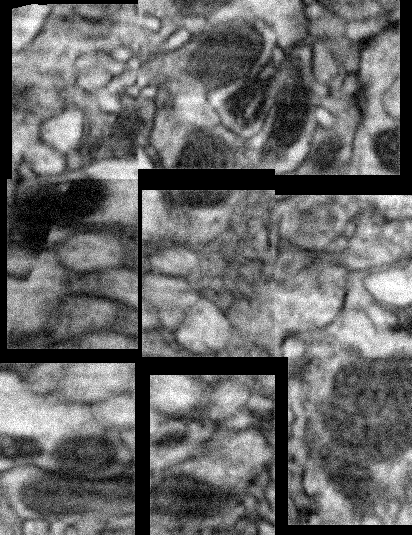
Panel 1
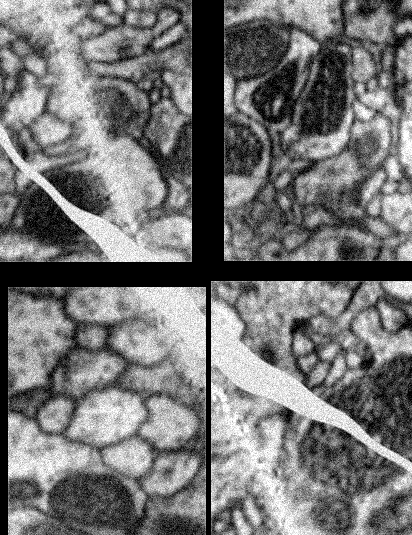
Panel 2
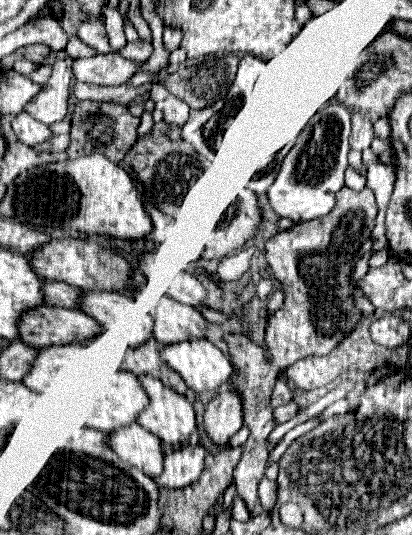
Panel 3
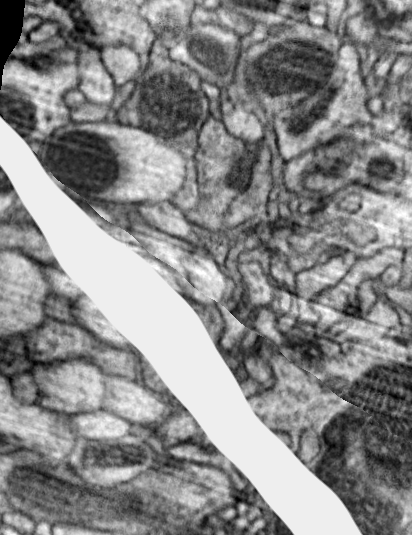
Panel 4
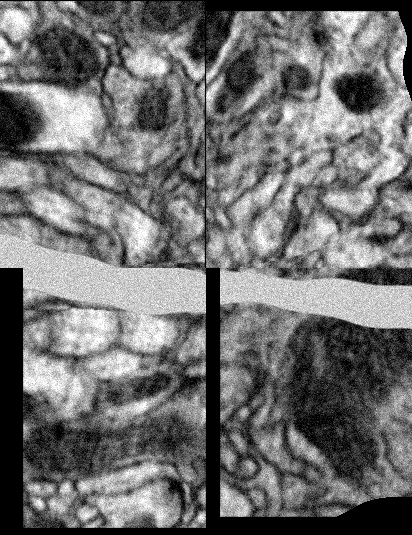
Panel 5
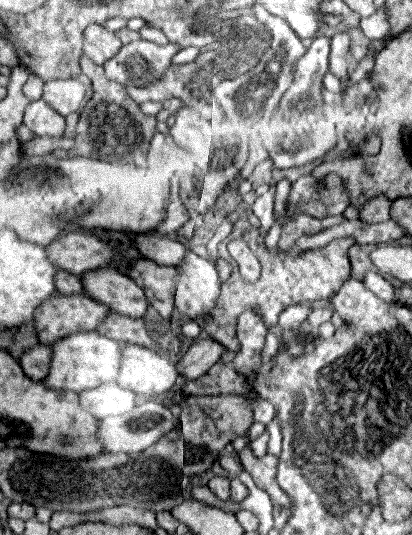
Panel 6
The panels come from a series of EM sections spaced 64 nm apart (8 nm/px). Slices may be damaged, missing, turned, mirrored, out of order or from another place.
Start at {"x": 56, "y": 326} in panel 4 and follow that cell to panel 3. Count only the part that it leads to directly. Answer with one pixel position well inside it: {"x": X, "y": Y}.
{"x": 42, "y": 326}

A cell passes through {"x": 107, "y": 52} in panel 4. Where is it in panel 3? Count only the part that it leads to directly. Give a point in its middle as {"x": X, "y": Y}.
{"x": 50, "y": 108}

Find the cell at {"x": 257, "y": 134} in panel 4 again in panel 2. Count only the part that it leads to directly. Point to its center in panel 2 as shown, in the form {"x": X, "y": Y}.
{"x": 186, "y": 89}

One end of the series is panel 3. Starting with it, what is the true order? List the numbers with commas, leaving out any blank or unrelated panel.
3, 2, 1, 6, 5, 4

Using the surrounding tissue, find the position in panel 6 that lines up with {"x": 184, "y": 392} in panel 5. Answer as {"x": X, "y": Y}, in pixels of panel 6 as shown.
{"x": 169, "y": 437}

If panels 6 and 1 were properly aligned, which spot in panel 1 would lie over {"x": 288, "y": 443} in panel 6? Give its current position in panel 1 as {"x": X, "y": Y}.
{"x": 310, "y": 449}

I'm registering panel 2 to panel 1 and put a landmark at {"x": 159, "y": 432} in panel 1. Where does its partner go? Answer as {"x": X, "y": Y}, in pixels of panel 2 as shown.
{"x": 143, "y": 465}

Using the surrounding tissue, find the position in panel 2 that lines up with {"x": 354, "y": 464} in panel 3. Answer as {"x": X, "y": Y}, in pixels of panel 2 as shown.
{"x": 372, "y": 421}

